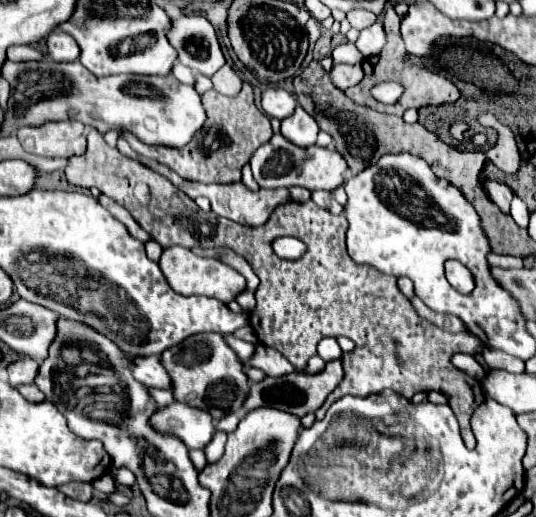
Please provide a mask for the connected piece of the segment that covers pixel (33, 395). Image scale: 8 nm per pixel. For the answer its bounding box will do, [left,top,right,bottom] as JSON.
[17,383,45,403]

